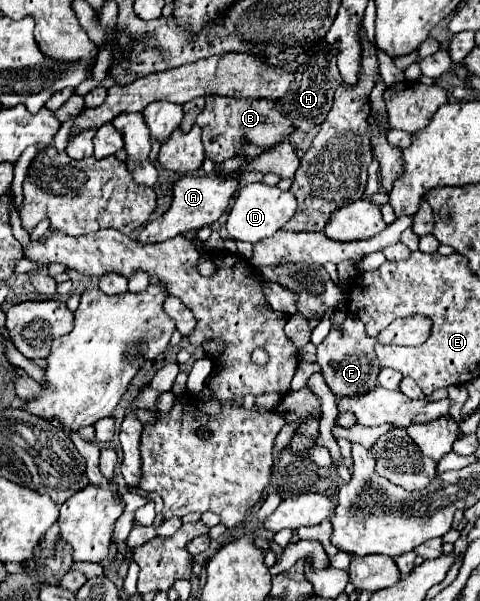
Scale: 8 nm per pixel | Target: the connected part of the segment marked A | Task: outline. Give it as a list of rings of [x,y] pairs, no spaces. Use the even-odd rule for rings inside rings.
[[[183,176],[173,186],[173,204],[169,210],[151,220],[143,226],[143,230],[137,236],[137,242],[147,244],[159,244],[165,242],[177,234],[185,234],[189,230],[199,230],[203,226],[213,224],[227,208],[233,192],[237,190],[237,178],[223,178],[223,176]]]

